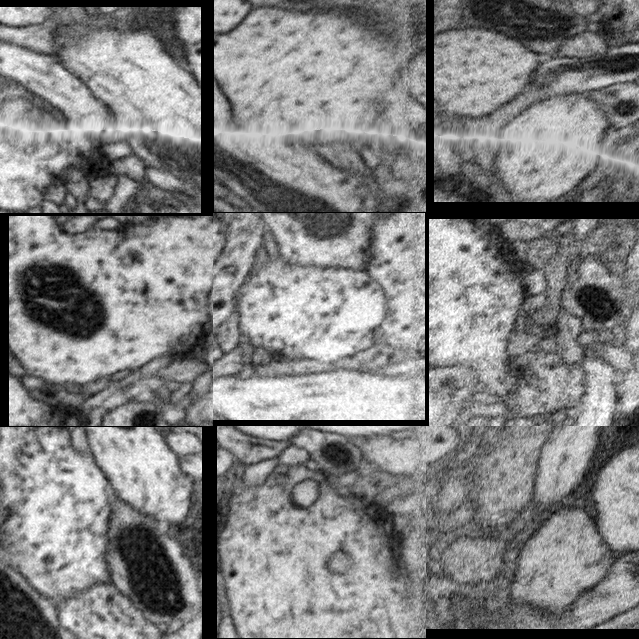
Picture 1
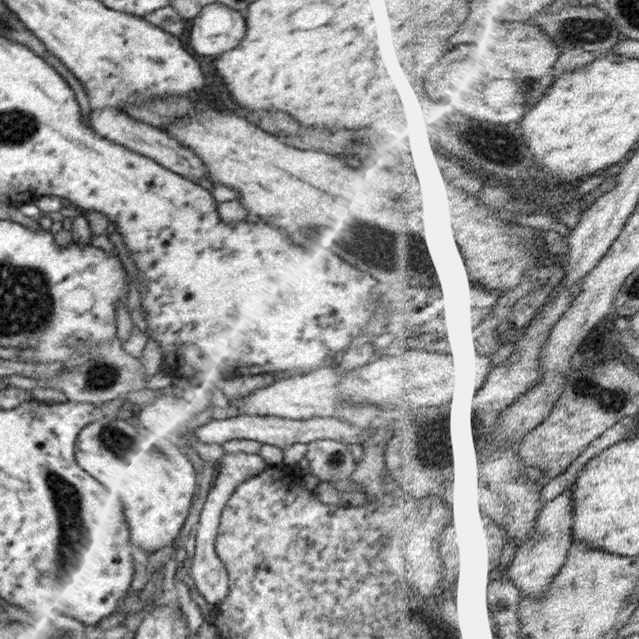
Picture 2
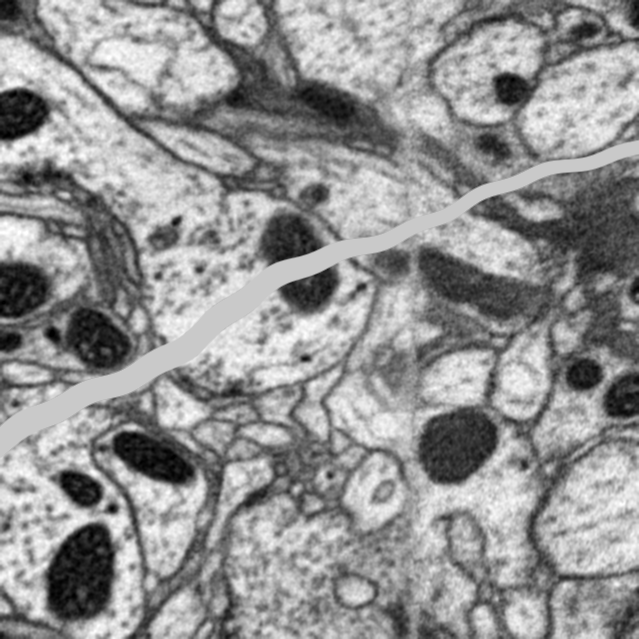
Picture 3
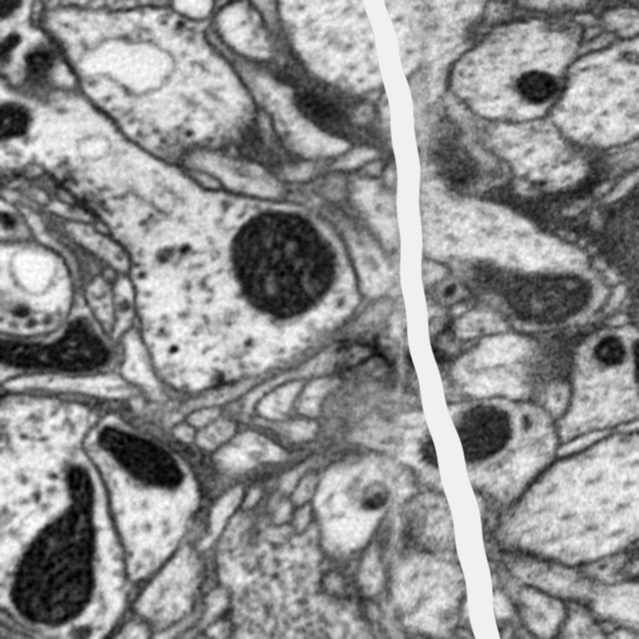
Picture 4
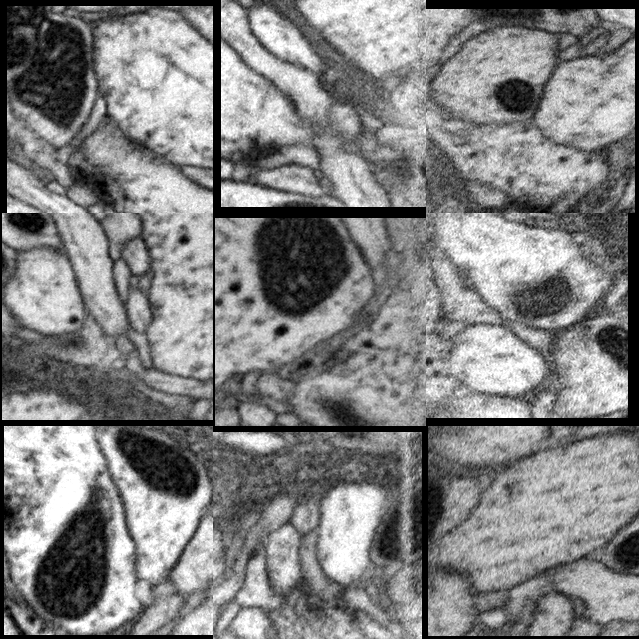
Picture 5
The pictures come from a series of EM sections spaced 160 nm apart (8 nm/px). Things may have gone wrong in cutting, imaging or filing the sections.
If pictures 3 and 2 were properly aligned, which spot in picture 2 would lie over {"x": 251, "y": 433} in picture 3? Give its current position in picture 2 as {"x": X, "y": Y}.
{"x": 242, "y": 420}

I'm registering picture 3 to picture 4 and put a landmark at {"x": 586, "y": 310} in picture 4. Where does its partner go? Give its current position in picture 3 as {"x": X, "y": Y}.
{"x": 569, "y": 316}

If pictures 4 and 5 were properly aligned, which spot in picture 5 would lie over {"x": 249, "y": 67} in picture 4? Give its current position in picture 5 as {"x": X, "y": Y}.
{"x": 263, "y": 60}

